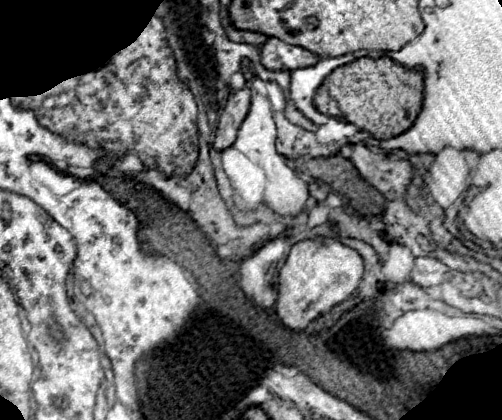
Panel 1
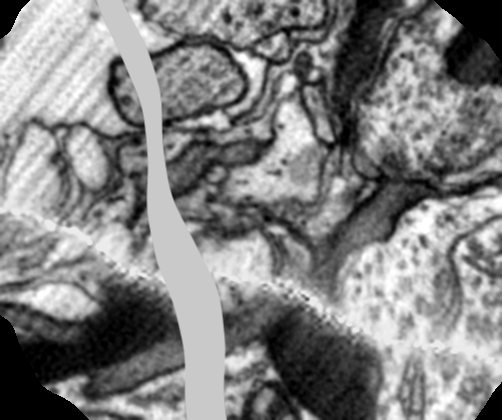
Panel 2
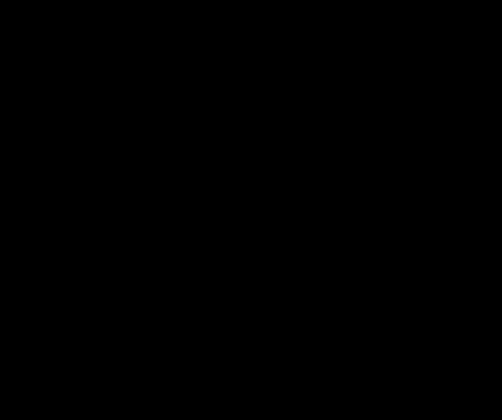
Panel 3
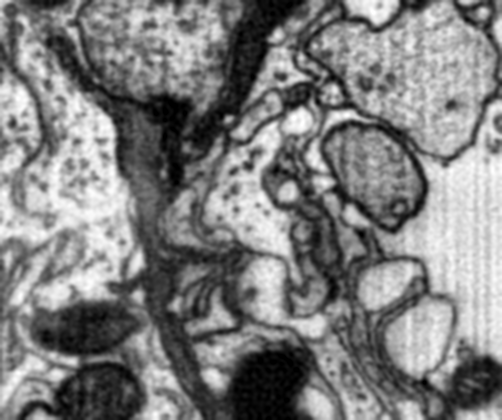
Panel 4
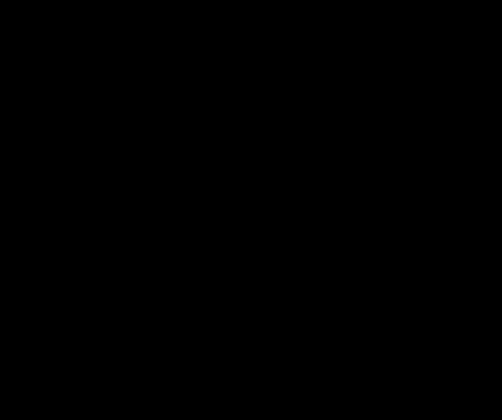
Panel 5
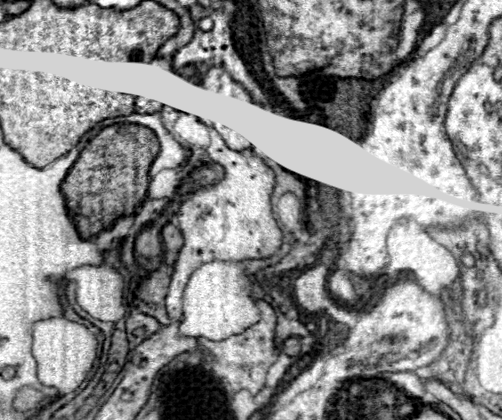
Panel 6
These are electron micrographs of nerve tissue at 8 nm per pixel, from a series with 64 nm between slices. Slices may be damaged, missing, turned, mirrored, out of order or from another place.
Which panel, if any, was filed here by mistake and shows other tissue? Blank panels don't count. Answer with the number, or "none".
none

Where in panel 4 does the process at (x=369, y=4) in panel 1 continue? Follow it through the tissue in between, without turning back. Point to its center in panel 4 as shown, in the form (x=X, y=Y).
(x=429, y=74)

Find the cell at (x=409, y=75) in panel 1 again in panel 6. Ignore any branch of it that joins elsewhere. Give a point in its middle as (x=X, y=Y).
(x=108, y=176)

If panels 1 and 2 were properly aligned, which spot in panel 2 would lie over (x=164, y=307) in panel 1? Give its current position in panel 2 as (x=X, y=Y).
(x=370, y=299)

